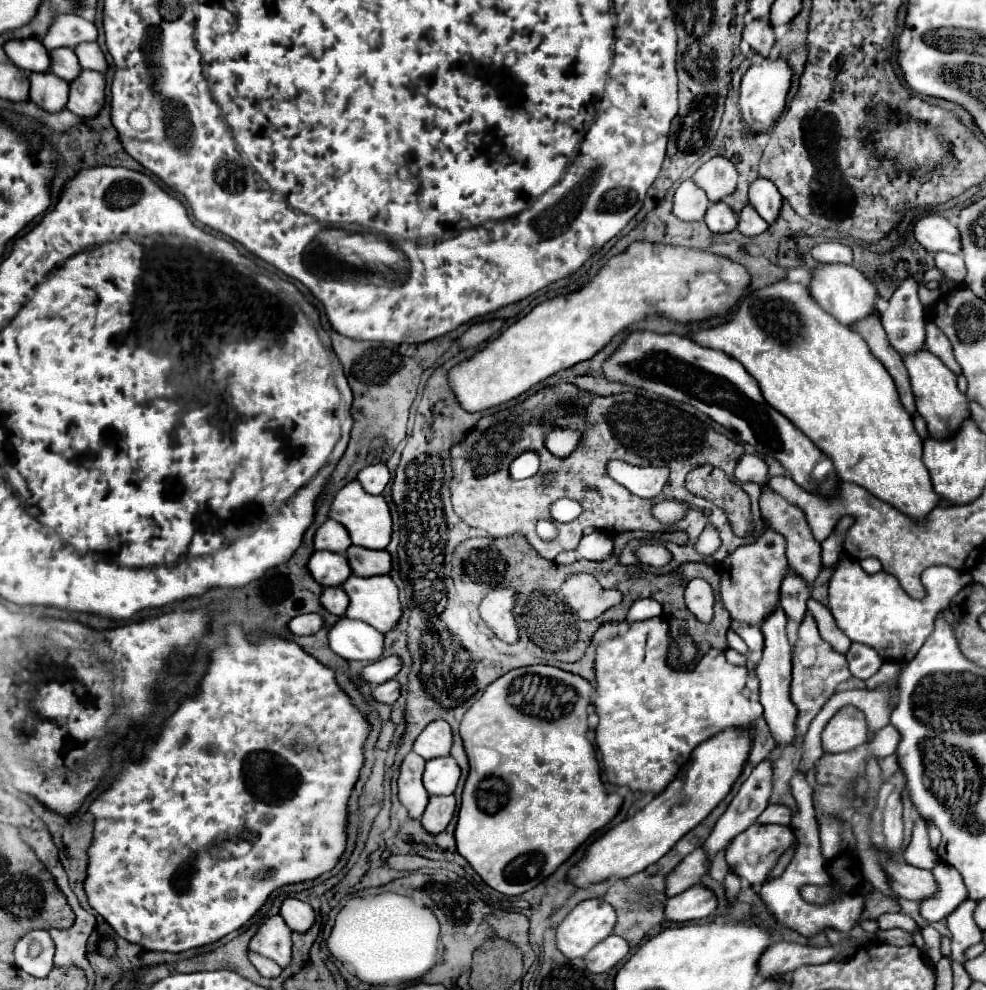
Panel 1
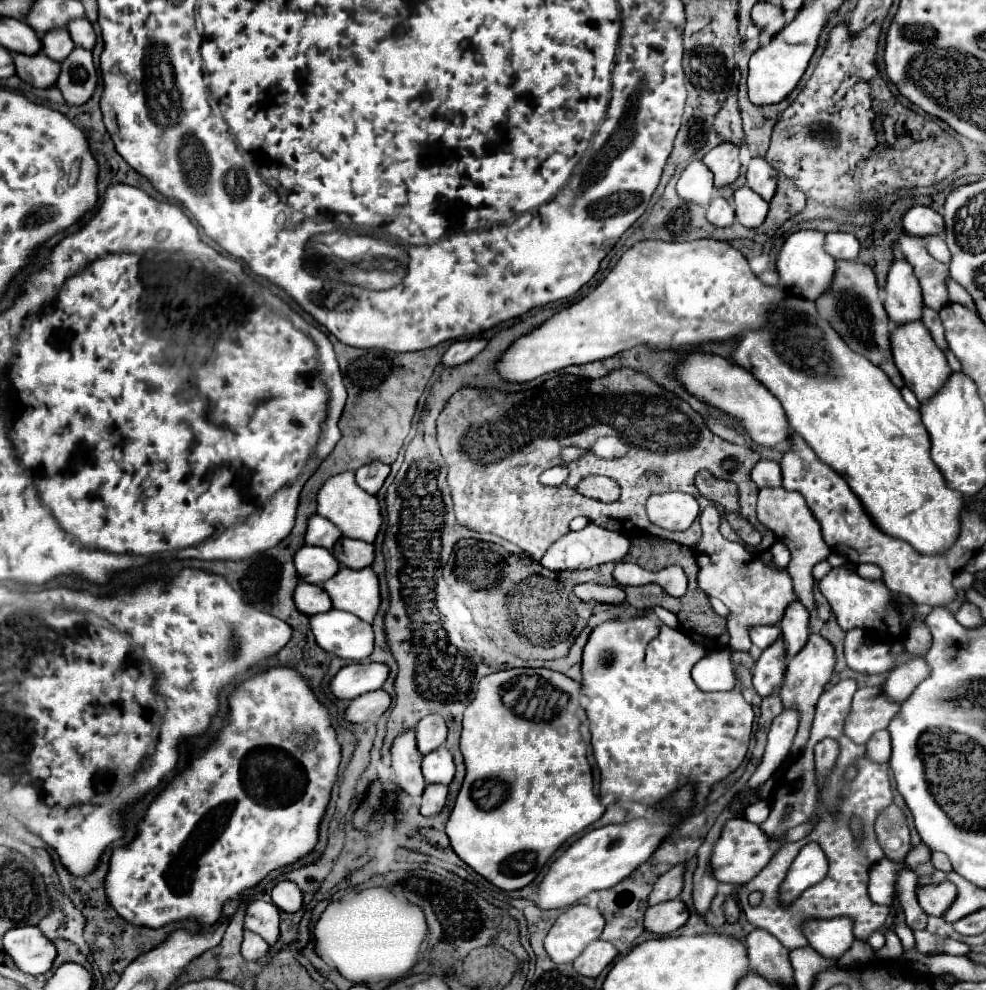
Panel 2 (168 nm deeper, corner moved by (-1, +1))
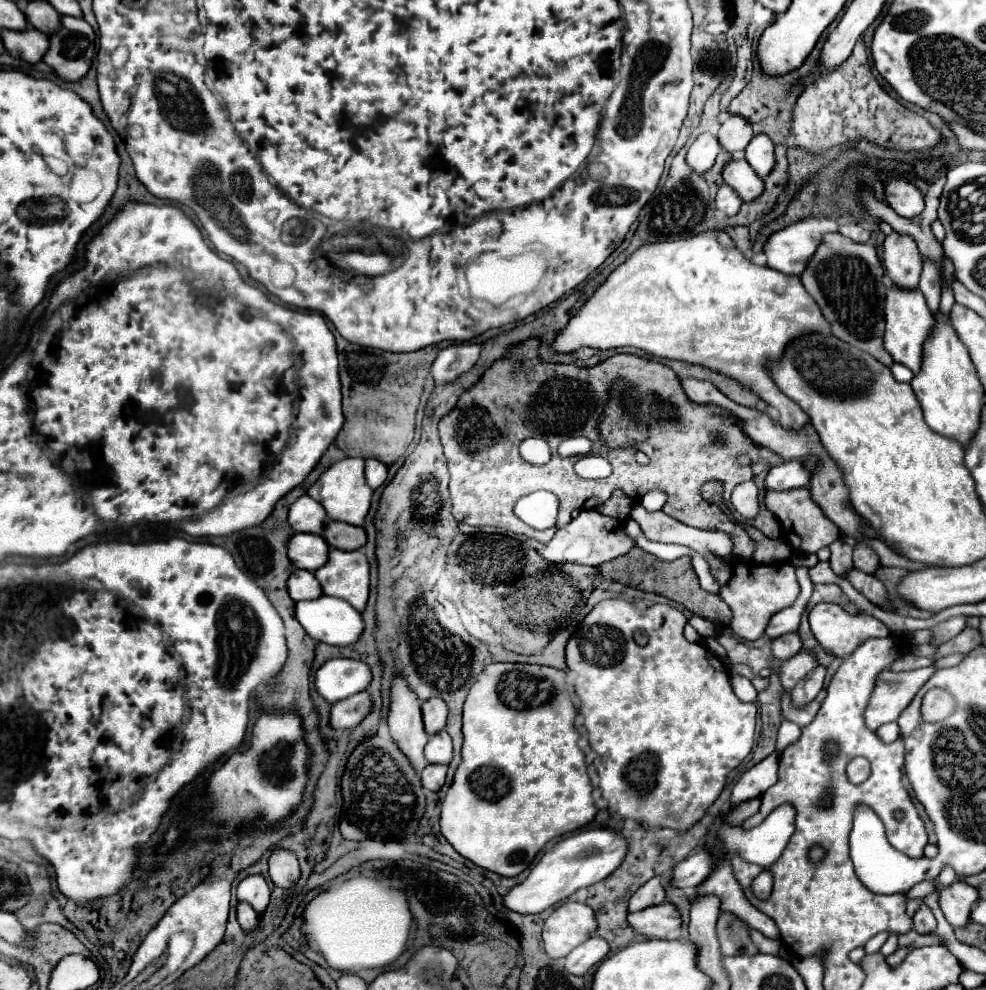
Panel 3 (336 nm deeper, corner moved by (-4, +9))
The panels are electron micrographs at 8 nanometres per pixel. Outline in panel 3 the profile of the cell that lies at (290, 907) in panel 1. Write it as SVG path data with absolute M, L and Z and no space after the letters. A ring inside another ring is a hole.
M278 849L270 857L270 879L280 889L292 889L300 879L300 865L292 851Z

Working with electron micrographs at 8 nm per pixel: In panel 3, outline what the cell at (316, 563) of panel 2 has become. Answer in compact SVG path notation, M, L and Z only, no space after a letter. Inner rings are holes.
M296 533L288 543L288 557L298 569L316 571L318 567L324 567L324 563L328 563L328 553L330 547L320 535Z

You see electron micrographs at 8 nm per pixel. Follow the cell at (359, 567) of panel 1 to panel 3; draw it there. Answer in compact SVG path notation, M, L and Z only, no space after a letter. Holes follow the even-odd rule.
M328 521L328 527L324 531L324 539L334 549L358 551L366 545L366 531L364 531L364 527L356 527L350 523Z

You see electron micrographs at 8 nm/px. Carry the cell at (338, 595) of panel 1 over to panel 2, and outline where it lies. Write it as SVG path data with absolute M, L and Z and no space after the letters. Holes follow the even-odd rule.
M299 583L297 591L293 591L293 601L297 601L297 609L305 615L317 615L331 609L329 595L311 583Z

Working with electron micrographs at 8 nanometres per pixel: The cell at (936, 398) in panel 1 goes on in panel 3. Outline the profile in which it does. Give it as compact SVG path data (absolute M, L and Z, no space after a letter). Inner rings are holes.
M890 287L886 293L886 333L884 333L884 347L894 357L896 363L906 365L914 375L920 371L920 363L924 357L924 343L932 335L936 327L936 317L928 311L924 303L924 295L920 291L896 291L896 287Z

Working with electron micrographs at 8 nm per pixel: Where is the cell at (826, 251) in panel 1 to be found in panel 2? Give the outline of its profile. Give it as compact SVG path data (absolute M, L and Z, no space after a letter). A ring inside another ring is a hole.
M843 231L827 233L825 249L833 259L857 259L859 247L861 245L859 245L857 237L851 233L843 233Z

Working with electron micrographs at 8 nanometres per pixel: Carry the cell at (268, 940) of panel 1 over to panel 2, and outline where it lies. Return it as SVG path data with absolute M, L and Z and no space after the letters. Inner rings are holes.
M251 901L245 911L245 927L261 935L269 945L279 937L279 911L273 903Z

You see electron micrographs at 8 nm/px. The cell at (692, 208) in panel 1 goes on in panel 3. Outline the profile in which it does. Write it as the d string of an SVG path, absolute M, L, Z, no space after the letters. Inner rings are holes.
M702 133L688 149L686 163L696 175L704 175L708 169L712 169L716 155L720 153L720 145L716 135L712 133Z

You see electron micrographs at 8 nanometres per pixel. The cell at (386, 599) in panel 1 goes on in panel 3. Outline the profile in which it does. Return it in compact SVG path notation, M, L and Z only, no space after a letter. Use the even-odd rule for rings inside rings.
M330 551L330 563L320 567L314 575L320 581L324 595L348 601L356 611L366 609L368 601L368 559L364 551Z

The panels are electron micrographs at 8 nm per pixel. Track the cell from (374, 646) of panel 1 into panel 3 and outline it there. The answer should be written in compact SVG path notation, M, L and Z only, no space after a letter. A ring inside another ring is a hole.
M322 595L314 601L300 601L296 603L296 617L308 635L336 647L352 645L364 633L362 613L336 597Z

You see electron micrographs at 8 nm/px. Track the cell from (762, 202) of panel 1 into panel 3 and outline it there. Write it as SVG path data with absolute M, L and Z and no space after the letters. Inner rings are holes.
M754 135L752 141L748 143L744 155L760 179L768 177L776 165L774 143L766 135Z

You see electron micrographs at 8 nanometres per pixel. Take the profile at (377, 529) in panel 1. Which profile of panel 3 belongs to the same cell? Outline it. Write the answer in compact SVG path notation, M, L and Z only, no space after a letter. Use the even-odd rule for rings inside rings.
M342 459L334 463L310 487L308 495L324 505L330 519L352 523L352 525L364 525L364 519L370 511L370 501L372 501L372 489L364 479L364 459Z

